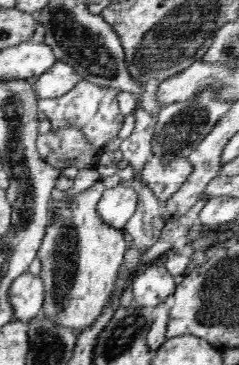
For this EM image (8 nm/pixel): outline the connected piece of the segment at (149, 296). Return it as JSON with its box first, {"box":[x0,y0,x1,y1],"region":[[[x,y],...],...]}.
{"box":[130,265,178,309],"region":[[[140,265],[130,278],[137,306],[154,309],[171,300],[178,283],[164,265]]]}

